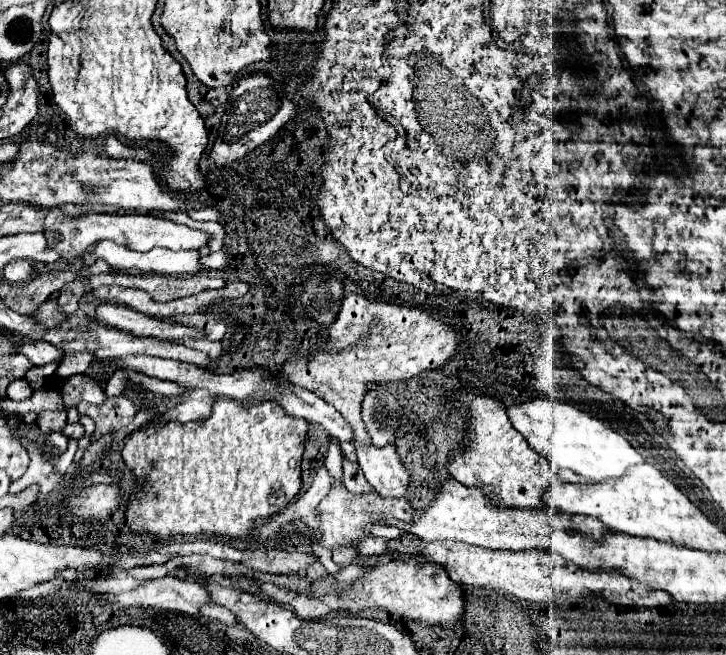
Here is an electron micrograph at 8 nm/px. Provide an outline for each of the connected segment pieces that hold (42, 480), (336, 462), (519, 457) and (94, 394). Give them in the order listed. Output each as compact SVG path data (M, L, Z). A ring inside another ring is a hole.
M22 442L22 444L26 446L26 450L30 454L30 466L28 466L28 470L26 470L24 476L20 476L18 480L14 480L10 484L8 494L18 494L28 484L38 484L40 486L40 502L42 502L50 492L54 492L60 486L60 482L62 482L64 476L58 474L58 472L54 472L50 460L36 446L32 446L28 442Z
M330 436L330 446L328 446L328 456L326 456L326 468L330 472L330 476L334 478L332 490L330 494L320 502L320 530L321 530L321 543L324 548L334 550L340 546L348 546L354 548L360 540L370 536L370 528L374 524L384 524L382 520L374 522L374 514L378 516L392 516L400 522L412 522L414 520L414 508L410 506L410 502L406 498L382 498L376 492L372 494L350 494L344 484L342 484L342 456L340 456L340 448L338 448L338 438Z
M458 394L456 400L470 408L470 444L464 444L462 452L450 460L450 474L464 486L476 486L484 498L496 508L540 508L546 486L556 478L548 460L538 456L514 430L508 420L506 408L488 396Z
M76 374L68 380L58 380L58 388L60 388L60 394L64 396L66 408L76 406L82 400L86 400L90 404L106 402L106 394L104 394L102 386L86 374Z

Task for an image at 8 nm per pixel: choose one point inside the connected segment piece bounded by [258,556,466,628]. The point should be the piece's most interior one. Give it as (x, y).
(432, 595)

